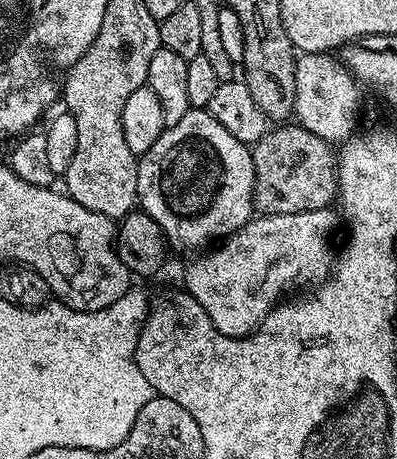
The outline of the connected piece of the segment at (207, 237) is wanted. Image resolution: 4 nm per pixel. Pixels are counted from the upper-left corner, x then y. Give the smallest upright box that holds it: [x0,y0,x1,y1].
[137,108,256,250]

